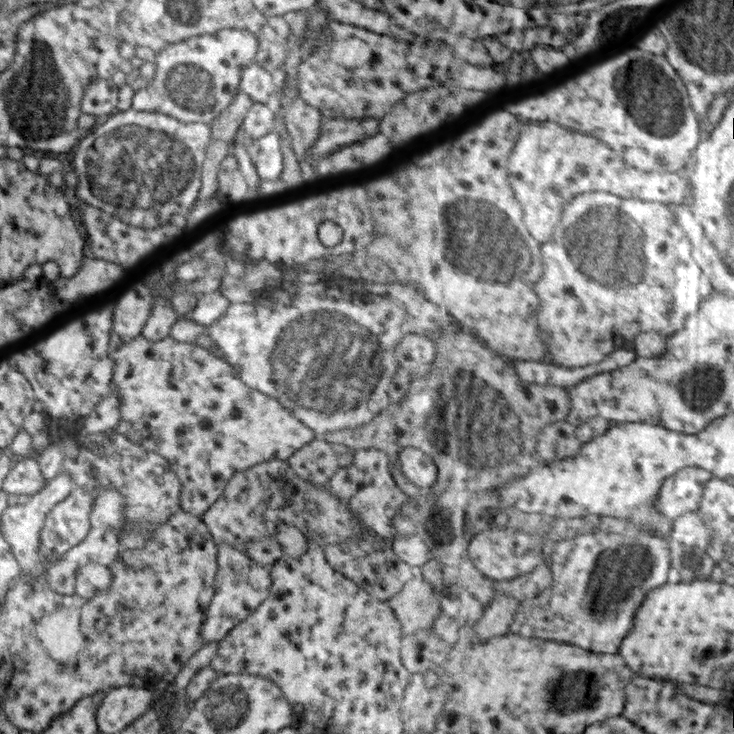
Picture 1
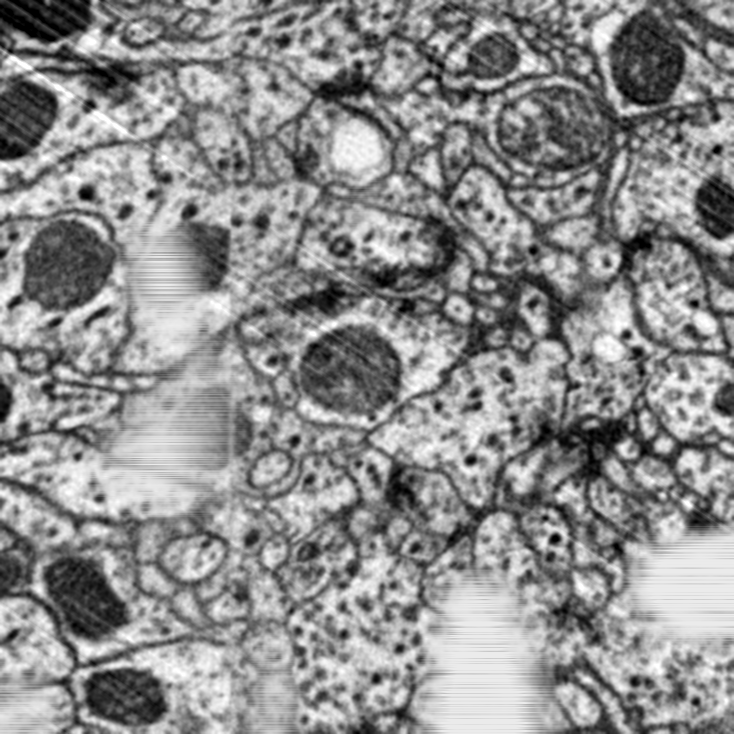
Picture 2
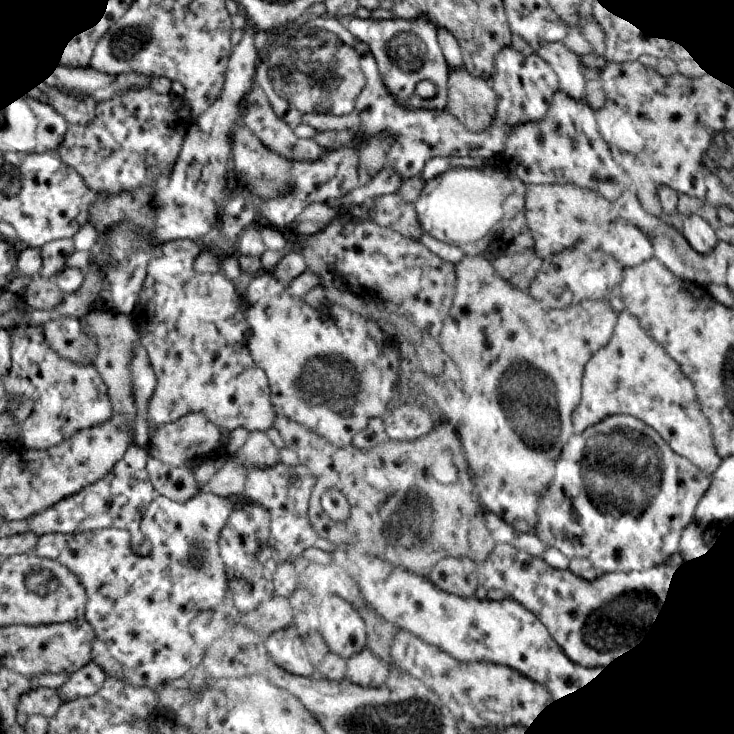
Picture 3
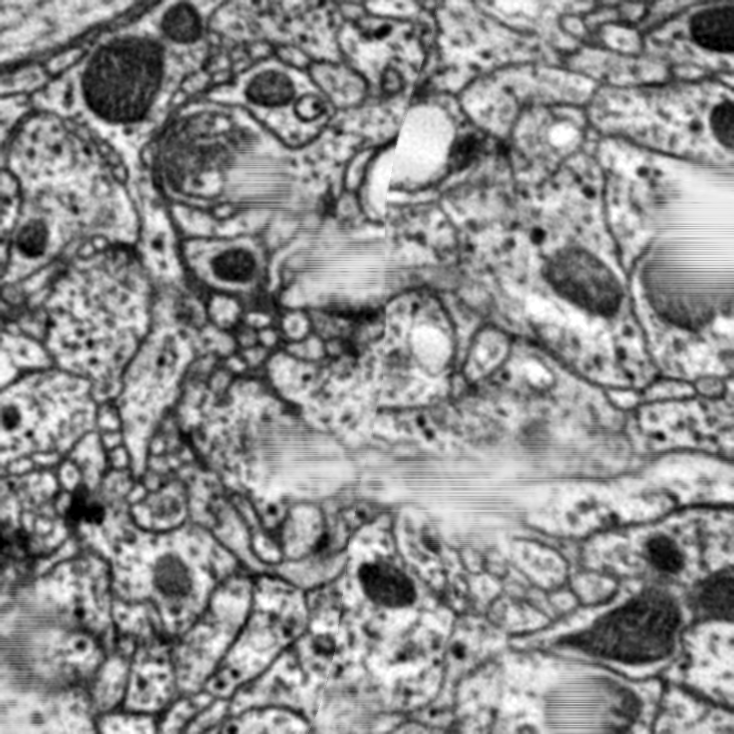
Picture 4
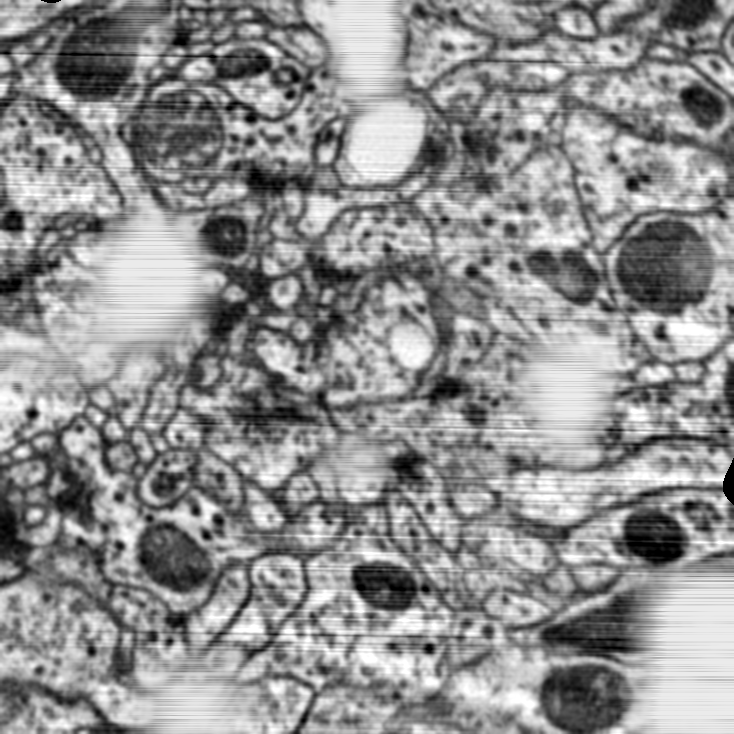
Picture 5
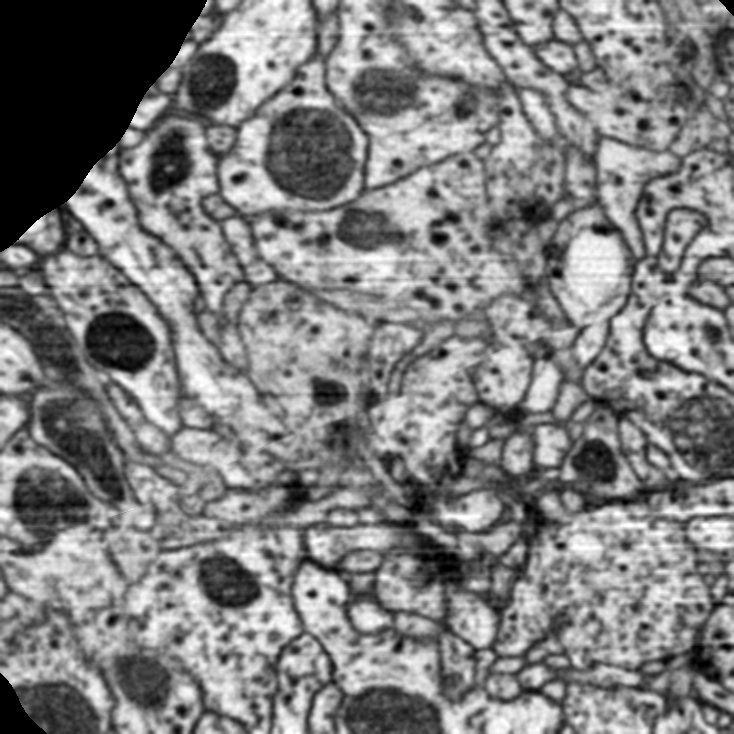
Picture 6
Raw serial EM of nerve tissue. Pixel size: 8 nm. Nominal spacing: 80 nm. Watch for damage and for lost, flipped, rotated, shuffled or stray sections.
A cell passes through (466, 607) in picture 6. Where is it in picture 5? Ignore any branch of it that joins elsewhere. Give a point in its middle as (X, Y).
(185, 431)

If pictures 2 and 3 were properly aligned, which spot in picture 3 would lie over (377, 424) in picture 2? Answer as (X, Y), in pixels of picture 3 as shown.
(277, 413)

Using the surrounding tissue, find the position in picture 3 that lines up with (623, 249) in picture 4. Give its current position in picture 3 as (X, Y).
(583, 407)

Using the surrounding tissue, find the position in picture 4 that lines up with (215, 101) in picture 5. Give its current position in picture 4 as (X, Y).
(241, 128)

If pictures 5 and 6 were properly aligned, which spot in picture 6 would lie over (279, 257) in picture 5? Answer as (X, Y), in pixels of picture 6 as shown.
(546, 443)

